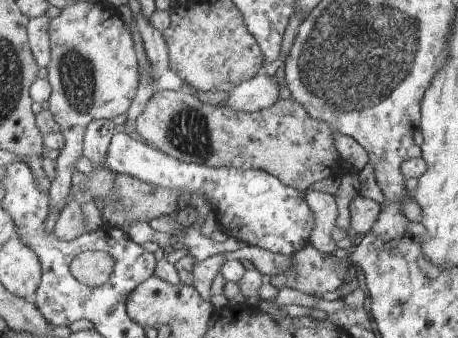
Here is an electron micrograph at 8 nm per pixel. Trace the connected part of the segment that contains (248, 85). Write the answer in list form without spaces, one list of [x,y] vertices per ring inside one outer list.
[[[260,73],[254,79],[241,83],[229,93],[226,106],[241,112],[259,112],[271,108],[280,100],[282,85],[278,77]]]

